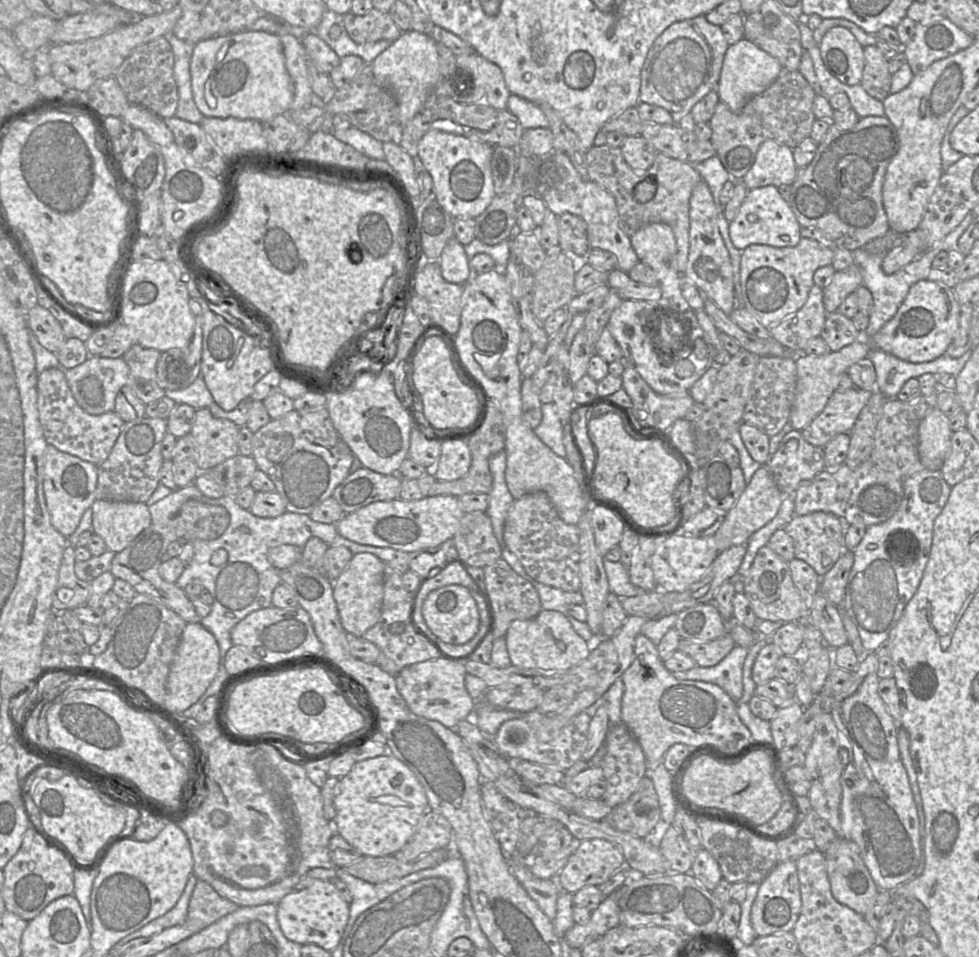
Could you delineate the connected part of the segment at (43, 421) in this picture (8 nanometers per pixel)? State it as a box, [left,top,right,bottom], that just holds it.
[37,367,124,466]

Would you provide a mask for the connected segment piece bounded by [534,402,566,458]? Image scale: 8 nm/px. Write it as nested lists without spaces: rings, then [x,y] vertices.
[[[553,402],[541,405],[541,422],[534,428],[537,437],[556,455],[566,458],[563,427]]]

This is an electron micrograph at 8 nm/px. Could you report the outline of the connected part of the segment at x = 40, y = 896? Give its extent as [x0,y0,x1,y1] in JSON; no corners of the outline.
[2,827,74,922]

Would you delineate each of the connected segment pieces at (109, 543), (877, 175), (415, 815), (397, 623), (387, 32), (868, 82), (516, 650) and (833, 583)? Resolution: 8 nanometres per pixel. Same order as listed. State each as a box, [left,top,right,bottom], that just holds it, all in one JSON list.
[[92,500,152,553],[777,116,899,251],[334,755,432,857],[362,566,447,676],[344,8,402,43],[860,45,891,100],[504,610,592,670],[819,551,853,604]]

